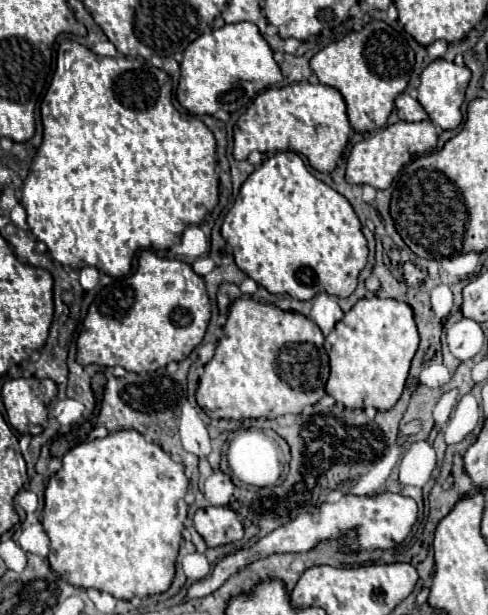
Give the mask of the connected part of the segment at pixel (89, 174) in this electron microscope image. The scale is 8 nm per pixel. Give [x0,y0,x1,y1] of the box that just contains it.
[21,40,219,276]

